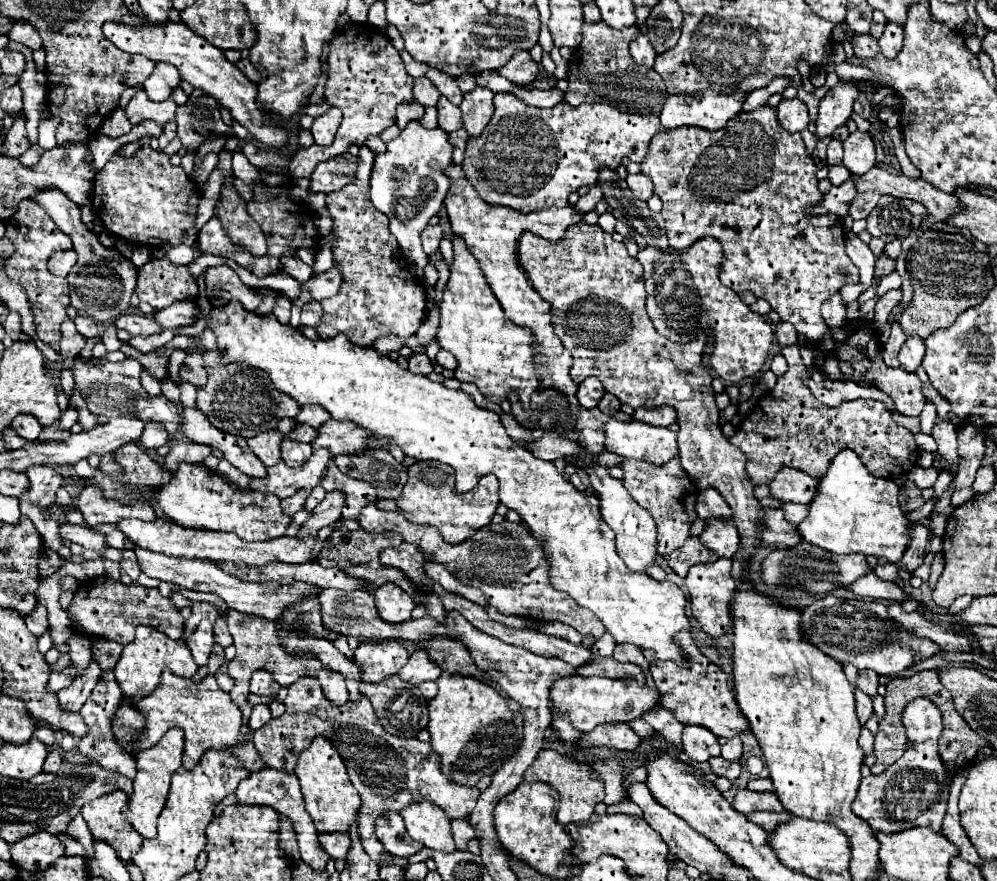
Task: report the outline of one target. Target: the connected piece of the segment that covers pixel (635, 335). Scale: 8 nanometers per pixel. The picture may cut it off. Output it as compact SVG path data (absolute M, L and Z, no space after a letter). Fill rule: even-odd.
M577 223L567 228L575 228L577 231L567 231L563 239L551 243L547 239L541 239L539 235L533 233L523 233L517 245L517 257L521 267L525 269L529 281L533 283L533 287L537 289L537 293L551 303L551 315L553 315L553 327L557 337L561 339L561 343L569 343L569 353L573 357L573 367L571 367L571 379L579 385L585 377L595 375L605 391L613 393L621 403L631 405L633 409L637 407L647 407L649 401L651 403L667 403L673 405L673 409L677 411L677 423L679 423L679 453L681 453L681 465L685 467L685 471L689 473L689 477L693 479L693 483L699 489L717 489L725 501L731 505L733 509L733 523L741 533L741 545L739 545L739 553L747 553L747 555L739 555L733 559L733 567L731 567L731 575L733 579L741 579L745 567L749 565L753 553L759 549L759 533L763 527L763 519L761 519L761 511L763 505L761 501L755 497L753 489L755 485L751 483L747 471L745 471L745 463L747 457L745 453L731 445L723 433L721 433L720 410L715 405L715 391L711 389L711 375L707 373L707 369L701 363L701 355L703 355L703 347L705 347L705 335L697 335L695 341L679 345L673 343L665 337L661 337L655 329L653 323L645 311L645 279L643 279L643 267L641 263L631 257L625 249L623 243L613 241L613 237L609 233L605 233L599 225L583 225ZM577 323L581 323L581 327L589 327L589 331L593 331L593 335L597 335L597 339L605 339L605 347L597 347L597 343L593 343L593 347L589 347L589 343L585 343L585 335L581 335L581 331L577 331Z

